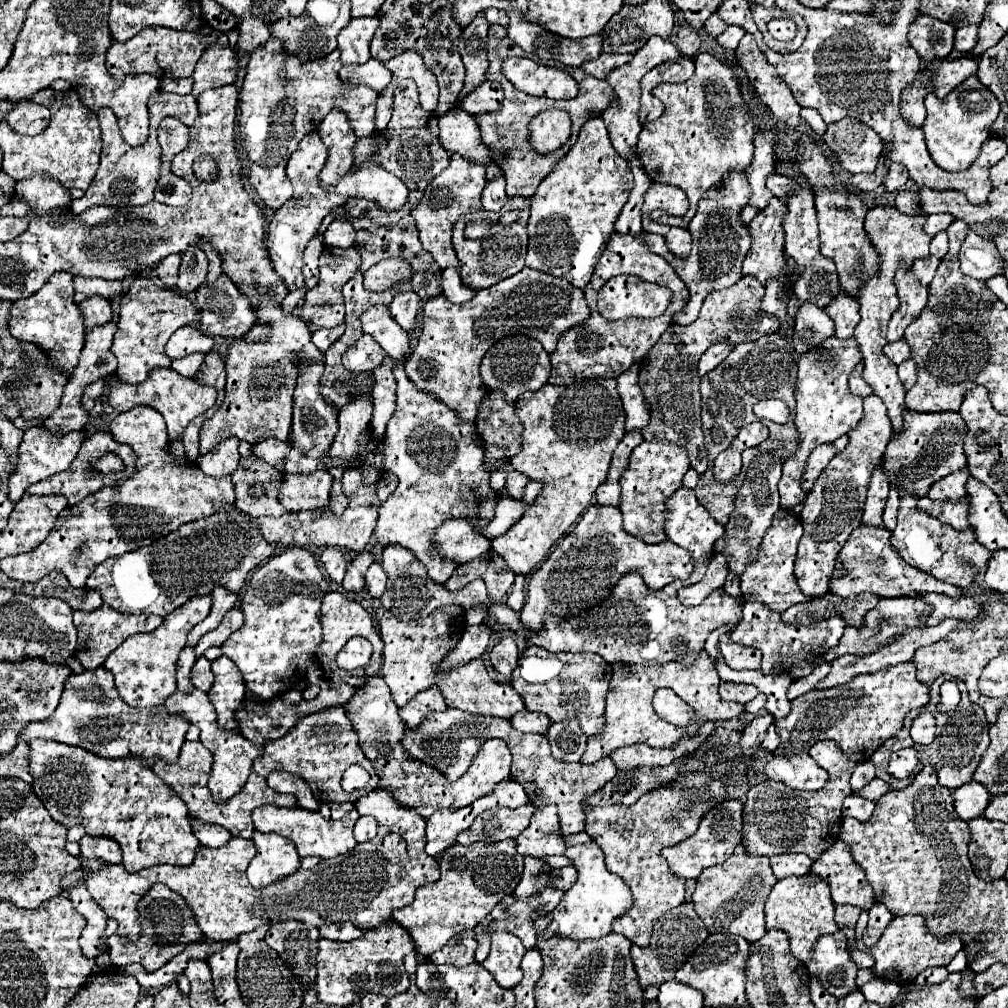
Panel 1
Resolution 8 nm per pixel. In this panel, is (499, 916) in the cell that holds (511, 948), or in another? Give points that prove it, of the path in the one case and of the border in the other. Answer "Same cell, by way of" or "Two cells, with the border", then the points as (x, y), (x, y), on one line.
Two cells, with the border (482, 964), (482, 961), (489, 955), (491, 936), (496, 931), (513, 933), (516, 937), (519, 937), (519, 940), (522, 940), (527, 950)

